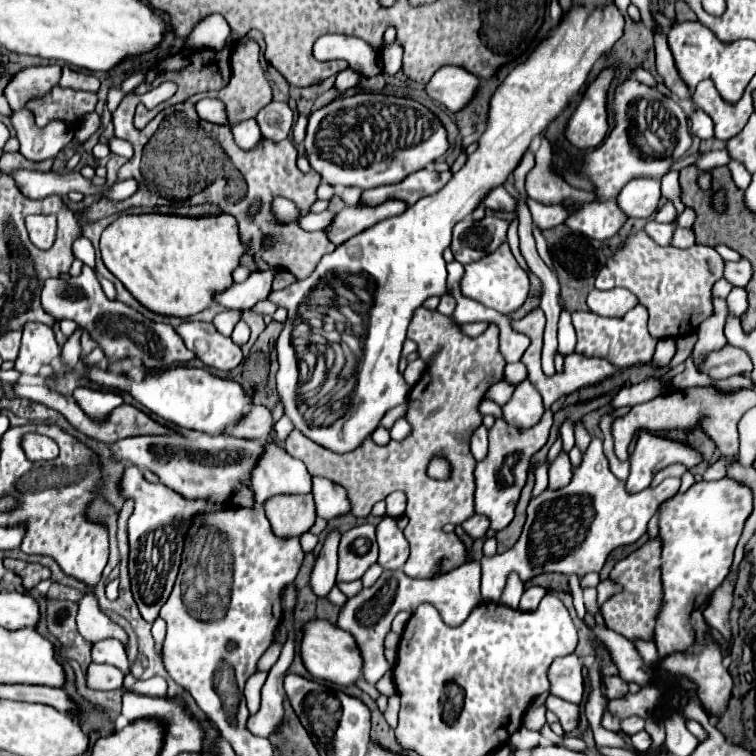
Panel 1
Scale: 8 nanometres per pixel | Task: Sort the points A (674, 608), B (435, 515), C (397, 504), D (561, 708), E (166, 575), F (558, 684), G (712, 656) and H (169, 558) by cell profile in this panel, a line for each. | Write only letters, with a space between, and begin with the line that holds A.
A G
B
C
D
E H
F

